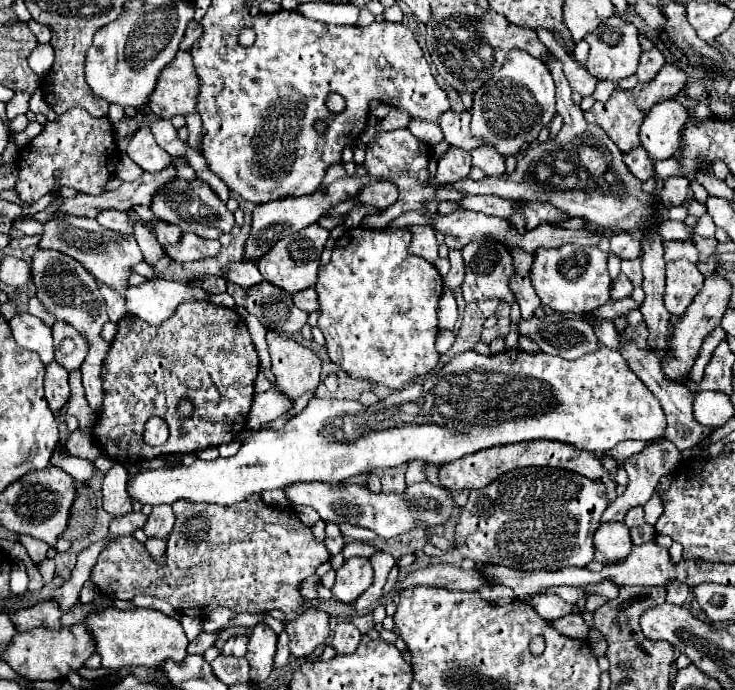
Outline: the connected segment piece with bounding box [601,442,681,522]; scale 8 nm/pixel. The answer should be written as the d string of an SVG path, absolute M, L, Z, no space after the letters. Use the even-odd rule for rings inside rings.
M671 442L651 444L651 446L647 446L645 450L641 450L641 452L633 454L633 456L629 456L629 458L623 462L623 468L625 468L627 474L629 474L627 490L625 490L619 498L616 498L613 503L607 506L607 509L603 512L601 522L620 522L624 519L629 508L633 508L633 506L643 506L643 504L651 498L651 494L653 494L653 490L655 490L659 478L661 478L663 474L667 474L667 472L677 464L679 458L681 458L681 456L679 456L675 444L671 444Z

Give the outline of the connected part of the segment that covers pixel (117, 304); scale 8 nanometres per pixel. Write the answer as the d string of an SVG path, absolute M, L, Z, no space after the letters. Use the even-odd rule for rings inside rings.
M97 280L97 284L99 284L99 290L101 290L101 294L103 294L105 302L107 302L107 314L109 314L109 320L117 324L117 322L127 314L125 298L123 298L123 296L119 296L119 294L115 294L111 288L103 286L99 280Z

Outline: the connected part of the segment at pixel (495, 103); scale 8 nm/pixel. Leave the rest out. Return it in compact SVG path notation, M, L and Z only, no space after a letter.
M511 50L501 70L473 94L473 108L469 112L473 116L471 134L475 138L483 138L487 146L495 148L505 158L517 156L537 140L541 128L549 126L557 114L551 72L547 72L545 62L533 58L531 54Z

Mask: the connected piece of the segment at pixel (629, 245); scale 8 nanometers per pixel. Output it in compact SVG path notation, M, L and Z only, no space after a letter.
M621 232L611 238L611 252L621 260L635 260L641 256L641 234Z

